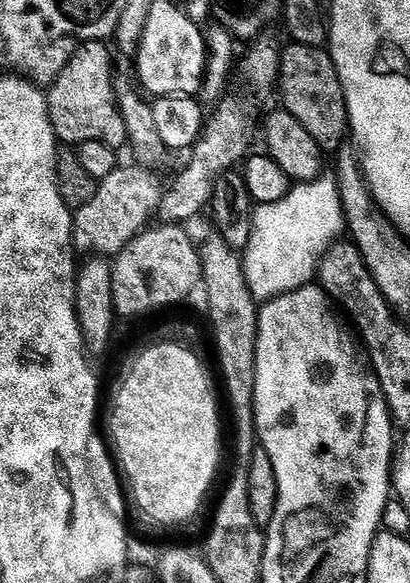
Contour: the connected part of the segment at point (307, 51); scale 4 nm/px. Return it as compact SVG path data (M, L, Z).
M291 42L287 44L287 47L283 46L281 55L277 91L279 90L279 98L283 101L280 102L282 109L288 110L305 127L305 132L309 132L309 136L313 136L313 140L317 140L317 144L325 152L335 149L338 151L340 149L338 146L342 144L343 140L345 142L348 139L349 127L347 101L335 61L323 46L306 46L300 42Z

